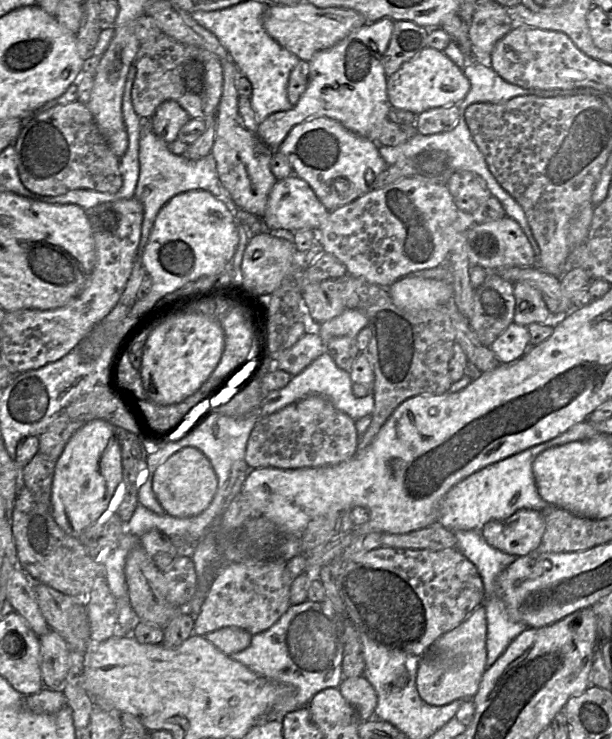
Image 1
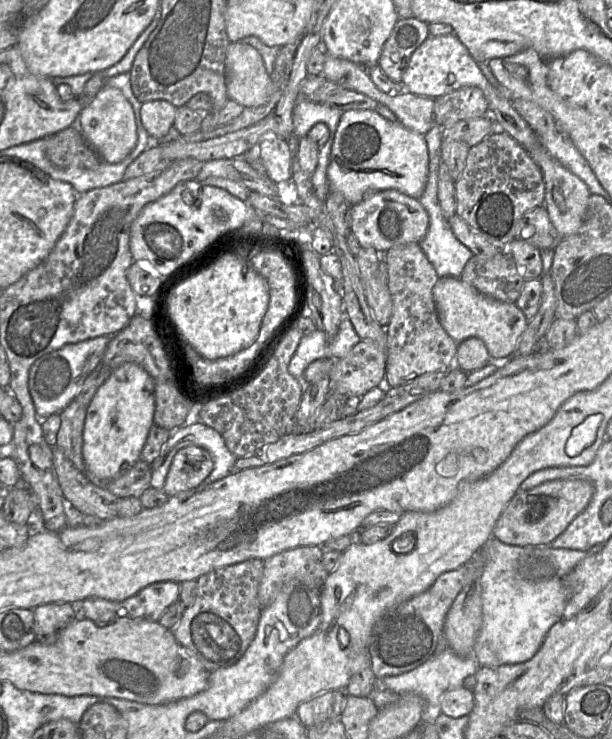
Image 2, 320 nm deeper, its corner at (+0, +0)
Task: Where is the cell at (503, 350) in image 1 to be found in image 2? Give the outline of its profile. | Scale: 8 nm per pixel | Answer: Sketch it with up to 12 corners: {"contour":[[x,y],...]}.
{"contour":[[460,278],[433,287],[457,343],[480,338],[492,361],[513,356],[528,320],[516,303]]}

